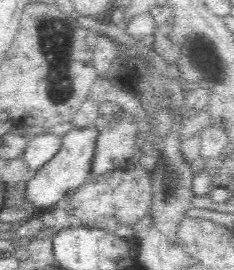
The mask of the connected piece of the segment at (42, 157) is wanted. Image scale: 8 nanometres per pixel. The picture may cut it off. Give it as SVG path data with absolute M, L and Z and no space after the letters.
M61 130L59 134L37 134L28 141L21 160L29 167L31 174L44 168L62 148Z

